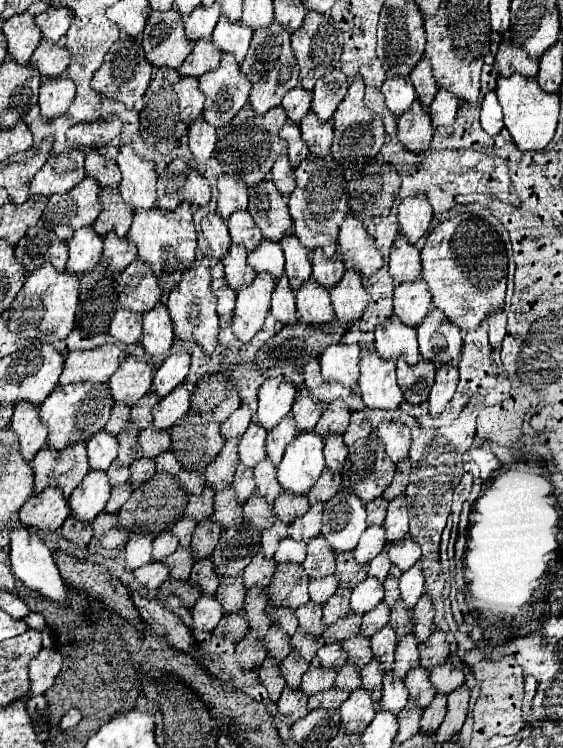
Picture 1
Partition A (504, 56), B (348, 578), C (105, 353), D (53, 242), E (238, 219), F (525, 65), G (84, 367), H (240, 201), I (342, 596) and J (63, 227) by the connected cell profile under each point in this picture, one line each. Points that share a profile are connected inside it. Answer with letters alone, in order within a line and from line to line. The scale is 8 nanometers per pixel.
A F
B
C G
D
E
H
I
J

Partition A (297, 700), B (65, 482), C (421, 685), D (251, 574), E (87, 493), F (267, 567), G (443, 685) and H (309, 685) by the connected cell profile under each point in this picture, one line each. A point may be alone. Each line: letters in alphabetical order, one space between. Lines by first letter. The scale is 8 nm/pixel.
A
B
C
D F
E
G
H

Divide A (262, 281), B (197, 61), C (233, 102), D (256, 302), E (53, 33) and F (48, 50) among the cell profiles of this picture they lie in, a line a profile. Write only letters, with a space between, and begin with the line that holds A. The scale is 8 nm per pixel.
A D
B
C
E
F

